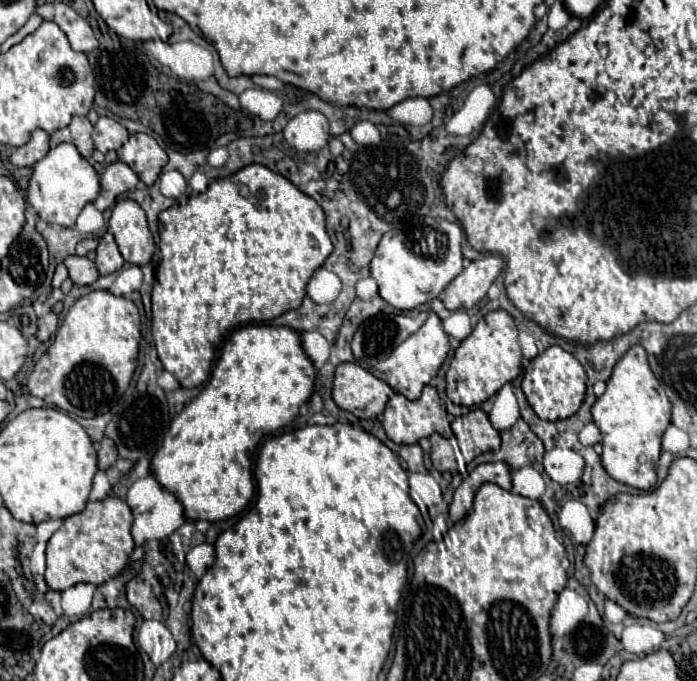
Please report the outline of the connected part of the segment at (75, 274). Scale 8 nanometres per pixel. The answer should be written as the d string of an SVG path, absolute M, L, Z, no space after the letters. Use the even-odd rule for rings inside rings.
M69 256L65 258L65 266L69 270L69 278L73 280L73 284L77 286L85 286L85 284L93 284L99 278L97 266L93 260L89 260L87 256Z

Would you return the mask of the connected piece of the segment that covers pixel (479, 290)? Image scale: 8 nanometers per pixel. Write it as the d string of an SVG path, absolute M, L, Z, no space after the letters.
M487 254L479 260L467 264L467 268L453 278L453 282L445 288L443 304L449 310L473 308L489 290L493 280L503 270L503 258L497 254Z

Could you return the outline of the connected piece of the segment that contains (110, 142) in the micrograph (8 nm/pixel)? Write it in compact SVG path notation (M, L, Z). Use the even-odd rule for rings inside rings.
M101 116L95 124L93 130L93 142L99 152L109 152L109 150L119 150L123 142L129 138L129 132L125 126L121 126L117 120L109 116Z

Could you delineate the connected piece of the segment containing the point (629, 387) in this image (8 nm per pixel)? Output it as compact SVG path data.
M631 346L615 364L607 390L593 404L591 414L603 436L601 460L605 470L633 488L653 488L657 480L655 470L661 454L661 436L671 420L671 402L653 376L643 346Z

